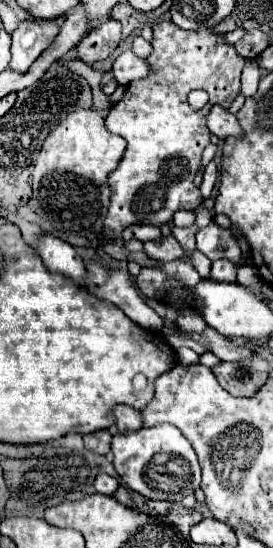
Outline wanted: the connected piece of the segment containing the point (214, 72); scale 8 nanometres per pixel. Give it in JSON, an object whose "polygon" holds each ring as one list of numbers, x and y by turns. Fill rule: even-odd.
{"polygon":[[162,21,152,25,154,39,152,39,152,53,148,55,146,63,150,67,150,73,142,79,130,81,126,87,124,97,120,103,116,103,106,117,106,129,114,135,122,135,128,141,128,147,124,151,124,157,118,165,118,169,108,177,112,197,110,197,110,211,104,225,104,237,114,239,118,237,128,225,132,223,144,223,144,225,166,225,172,215,180,209,194,211,202,205,204,197,198,187,194,187,194,175,198,173,202,151,210,143,210,131,206,129,206,115,214,105,230,107,230,103,240,93,240,75,244,69,242,57,236,55,236,49,224,41,220,33,214,29,196,29,196,31,184,31,172,21],[194,89,204,89,210,95,210,101,200,111,190,109,186,97]]}

